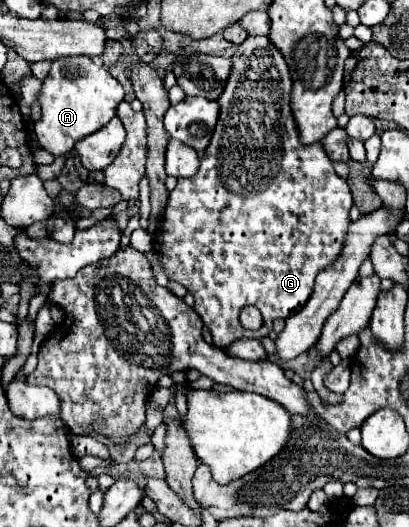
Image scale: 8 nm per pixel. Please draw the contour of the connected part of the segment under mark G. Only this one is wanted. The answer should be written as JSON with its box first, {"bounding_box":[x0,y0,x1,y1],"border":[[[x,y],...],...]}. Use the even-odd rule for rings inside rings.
{"bounding_box":[154,36,352,350],"border":[[[248,36],[246,42],[242,42],[236,50],[236,54],[232,56],[234,66],[232,66],[232,74],[226,82],[224,94],[218,98],[220,104],[220,118],[218,124],[214,128],[214,136],[210,146],[206,148],[206,156],[200,162],[200,170],[192,176],[192,178],[180,178],[176,188],[172,190],[172,194],[168,196],[164,214],[162,214],[162,224],[160,230],[154,236],[154,250],[158,250],[160,254],[160,262],[168,274],[168,280],[174,280],[178,284],[182,284],[192,296],[194,296],[194,310],[196,314],[202,318],[204,326],[212,332],[214,338],[214,346],[226,350],[234,340],[240,338],[264,338],[268,336],[272,322],[276,318],[288,318],[292,314],[296,314],[298,310],[302,310],[302,306],[308,302],[312,288],[314,288],[314,278],[320,270],[324,270],[330,262],[334,262],[344,246],[344,238],[350,226],[348,220],[348,212],[352,206],[352,194],[348,184],[334,172],[330,158],[326,156],[326,152],[322,150],[322,146],[316,142],[312,146],[304,146],[298,140],[298,132],[296,132],[296,124],[294,124],[294,116],[290,112],[290,90],[292,90],[292,80],[290,80],[290,72],[288,66],[284,62],[284,56],[270,44],[270,40],[266,36]],[[244,306],[256,306],[262,316],[264,316],[264,324],[260,330],[252,332],[242,328],[238,314]]]}

